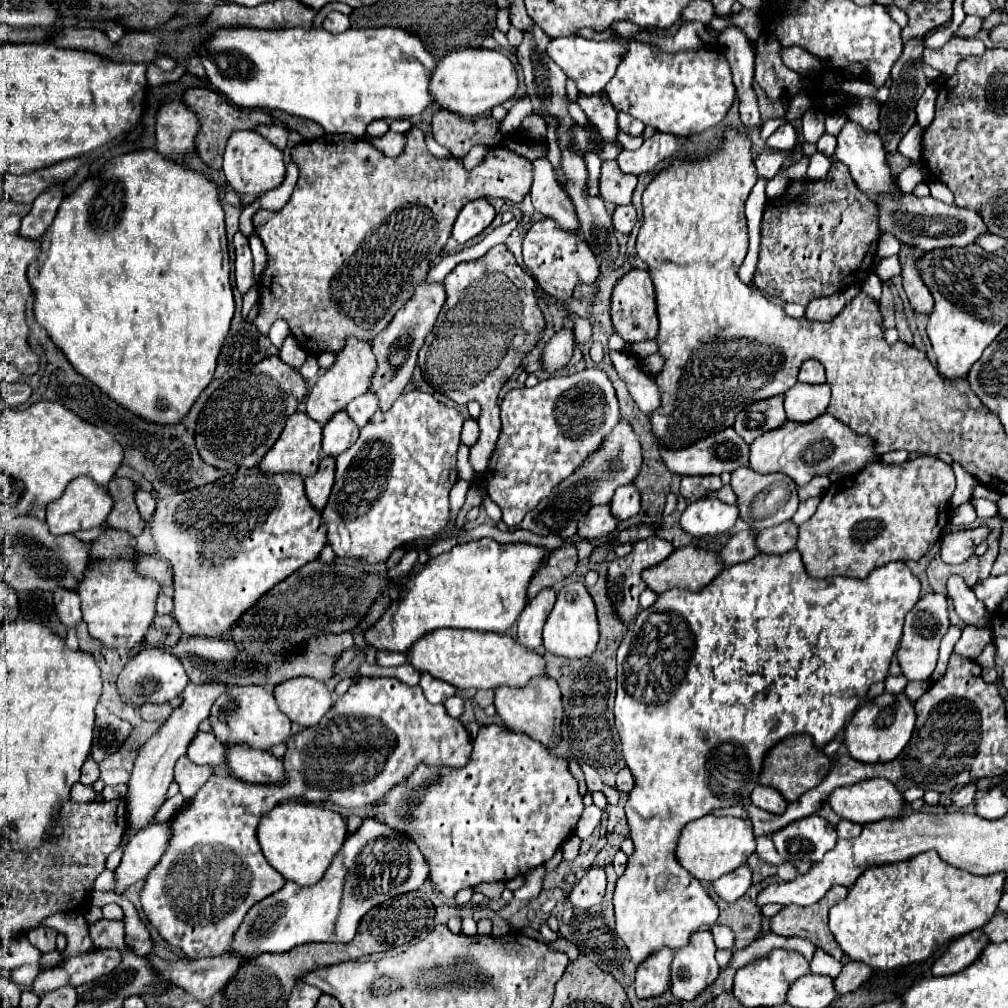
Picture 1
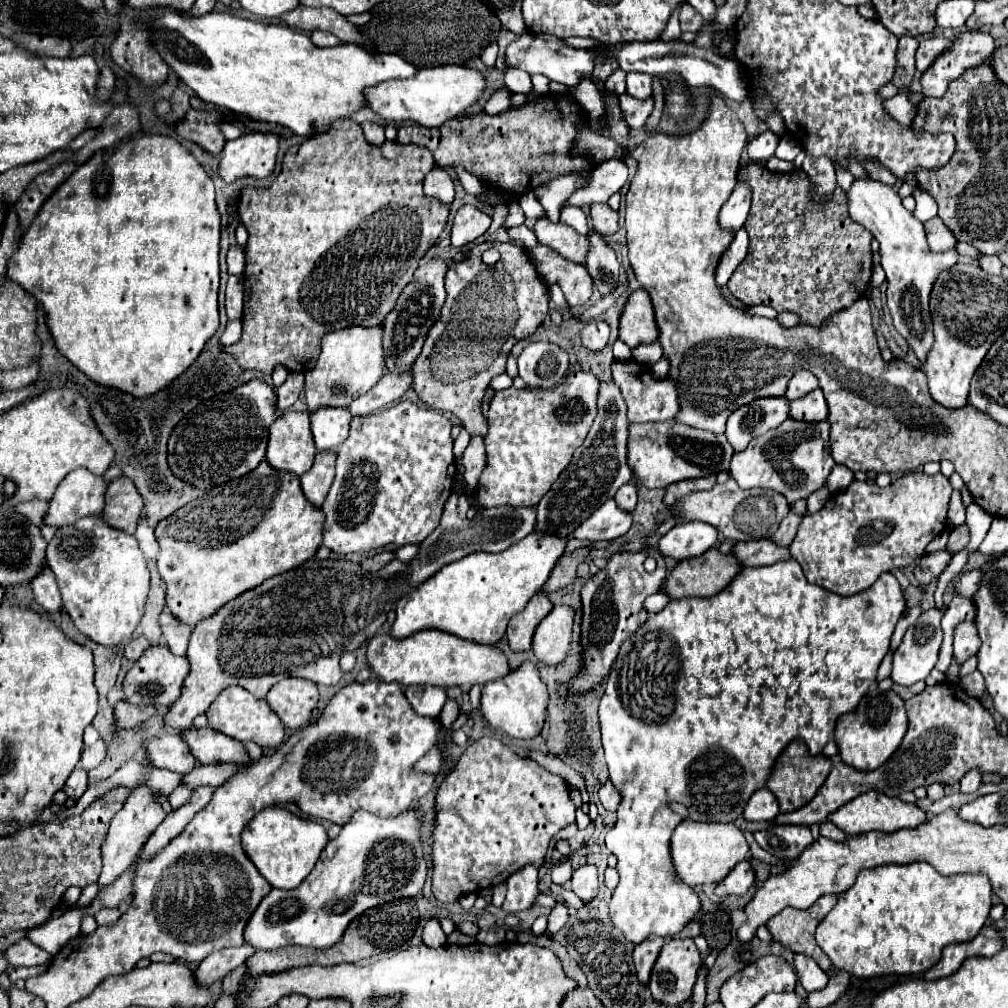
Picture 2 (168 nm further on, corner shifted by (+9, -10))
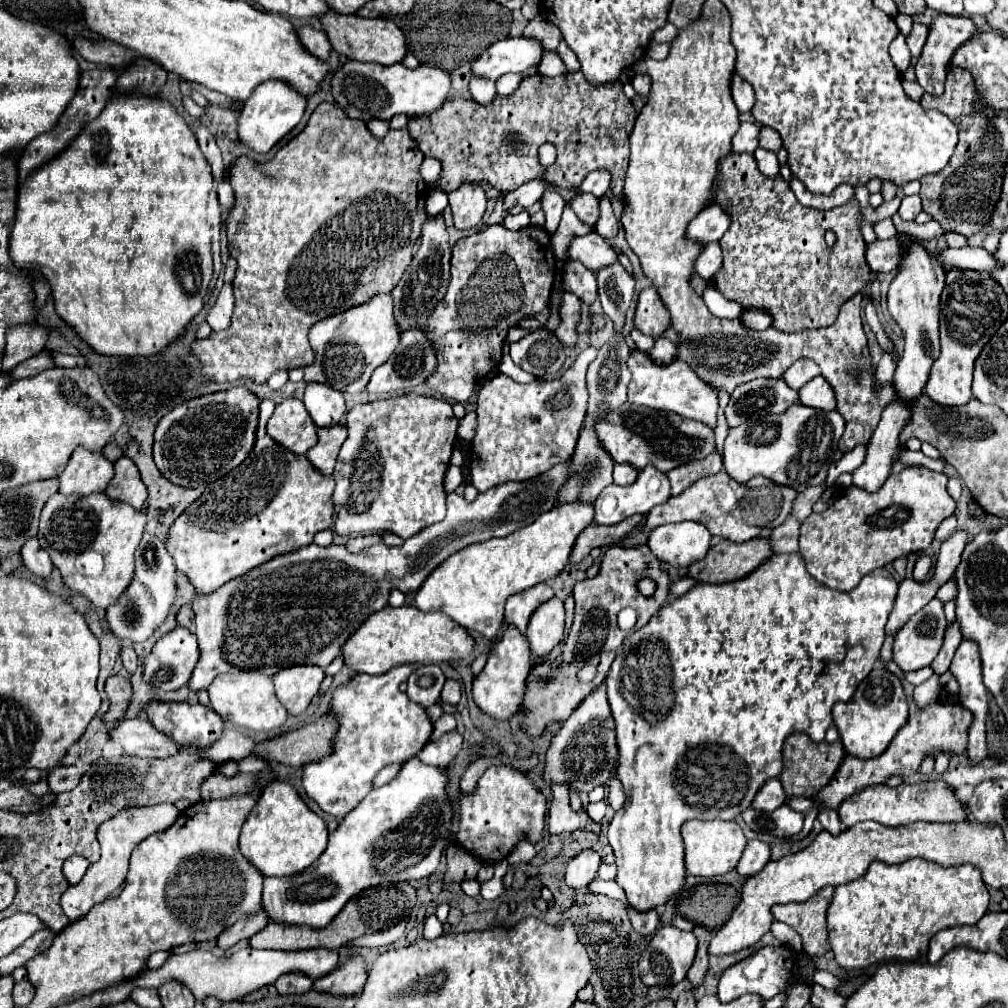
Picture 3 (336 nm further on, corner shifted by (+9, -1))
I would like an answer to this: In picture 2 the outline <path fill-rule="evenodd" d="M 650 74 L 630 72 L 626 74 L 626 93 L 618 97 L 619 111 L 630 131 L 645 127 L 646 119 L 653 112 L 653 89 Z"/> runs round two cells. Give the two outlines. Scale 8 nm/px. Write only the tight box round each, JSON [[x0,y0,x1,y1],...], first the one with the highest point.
[[626,72,653,101],[618,93,654,131]]

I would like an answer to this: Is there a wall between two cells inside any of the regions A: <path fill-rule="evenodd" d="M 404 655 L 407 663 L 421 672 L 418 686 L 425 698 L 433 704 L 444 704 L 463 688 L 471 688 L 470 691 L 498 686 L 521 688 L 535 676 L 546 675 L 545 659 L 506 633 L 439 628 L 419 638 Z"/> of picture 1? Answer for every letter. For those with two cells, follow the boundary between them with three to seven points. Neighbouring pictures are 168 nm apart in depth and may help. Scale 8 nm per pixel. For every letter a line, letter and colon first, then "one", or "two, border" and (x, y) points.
A: two, border (421, 674), (424, 672), (431, 673), (435, 677), (454, 685), (459, 690)

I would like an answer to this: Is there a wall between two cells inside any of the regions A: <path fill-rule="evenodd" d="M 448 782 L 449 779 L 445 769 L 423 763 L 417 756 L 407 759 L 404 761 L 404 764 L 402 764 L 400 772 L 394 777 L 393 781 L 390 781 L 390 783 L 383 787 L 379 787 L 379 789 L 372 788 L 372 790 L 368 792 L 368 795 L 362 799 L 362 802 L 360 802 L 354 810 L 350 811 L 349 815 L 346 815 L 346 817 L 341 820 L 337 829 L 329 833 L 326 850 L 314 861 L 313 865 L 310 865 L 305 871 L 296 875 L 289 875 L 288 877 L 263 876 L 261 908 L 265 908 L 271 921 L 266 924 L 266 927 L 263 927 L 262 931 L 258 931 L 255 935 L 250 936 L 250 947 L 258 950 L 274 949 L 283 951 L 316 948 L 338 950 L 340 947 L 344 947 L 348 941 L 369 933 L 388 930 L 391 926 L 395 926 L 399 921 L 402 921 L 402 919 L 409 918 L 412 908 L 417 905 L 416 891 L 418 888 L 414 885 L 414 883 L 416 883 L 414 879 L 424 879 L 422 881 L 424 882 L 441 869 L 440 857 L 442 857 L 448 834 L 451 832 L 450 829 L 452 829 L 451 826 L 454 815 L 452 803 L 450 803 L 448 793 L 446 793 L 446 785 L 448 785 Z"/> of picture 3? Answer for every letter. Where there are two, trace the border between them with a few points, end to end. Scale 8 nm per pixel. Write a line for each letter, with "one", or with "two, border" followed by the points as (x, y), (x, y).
A: two, border (413, 883), (398, 881), (368, 886), (355, 893), (321, 927), (285, 924), (271, 920)

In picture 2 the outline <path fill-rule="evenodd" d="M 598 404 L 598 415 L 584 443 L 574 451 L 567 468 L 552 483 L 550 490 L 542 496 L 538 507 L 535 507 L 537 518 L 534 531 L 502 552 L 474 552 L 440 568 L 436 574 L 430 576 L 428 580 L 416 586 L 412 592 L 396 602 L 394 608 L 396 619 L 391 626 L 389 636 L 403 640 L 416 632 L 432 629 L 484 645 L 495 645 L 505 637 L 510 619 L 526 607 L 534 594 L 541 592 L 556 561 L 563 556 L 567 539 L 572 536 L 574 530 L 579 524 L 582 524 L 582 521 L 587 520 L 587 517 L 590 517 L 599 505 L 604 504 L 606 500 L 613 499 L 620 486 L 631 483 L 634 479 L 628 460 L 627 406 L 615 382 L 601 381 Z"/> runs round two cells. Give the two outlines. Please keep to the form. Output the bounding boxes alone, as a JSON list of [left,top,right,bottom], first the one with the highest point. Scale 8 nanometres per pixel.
[[535,381,634,539],[389,531,567,645]]

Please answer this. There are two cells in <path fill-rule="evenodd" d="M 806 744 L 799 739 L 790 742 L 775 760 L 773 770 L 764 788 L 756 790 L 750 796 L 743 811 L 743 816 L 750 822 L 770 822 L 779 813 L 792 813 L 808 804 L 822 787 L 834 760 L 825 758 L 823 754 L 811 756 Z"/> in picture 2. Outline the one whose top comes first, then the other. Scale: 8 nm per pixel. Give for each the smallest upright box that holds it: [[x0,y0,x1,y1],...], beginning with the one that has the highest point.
[[765,739,834,813],[743,788,780,822]]

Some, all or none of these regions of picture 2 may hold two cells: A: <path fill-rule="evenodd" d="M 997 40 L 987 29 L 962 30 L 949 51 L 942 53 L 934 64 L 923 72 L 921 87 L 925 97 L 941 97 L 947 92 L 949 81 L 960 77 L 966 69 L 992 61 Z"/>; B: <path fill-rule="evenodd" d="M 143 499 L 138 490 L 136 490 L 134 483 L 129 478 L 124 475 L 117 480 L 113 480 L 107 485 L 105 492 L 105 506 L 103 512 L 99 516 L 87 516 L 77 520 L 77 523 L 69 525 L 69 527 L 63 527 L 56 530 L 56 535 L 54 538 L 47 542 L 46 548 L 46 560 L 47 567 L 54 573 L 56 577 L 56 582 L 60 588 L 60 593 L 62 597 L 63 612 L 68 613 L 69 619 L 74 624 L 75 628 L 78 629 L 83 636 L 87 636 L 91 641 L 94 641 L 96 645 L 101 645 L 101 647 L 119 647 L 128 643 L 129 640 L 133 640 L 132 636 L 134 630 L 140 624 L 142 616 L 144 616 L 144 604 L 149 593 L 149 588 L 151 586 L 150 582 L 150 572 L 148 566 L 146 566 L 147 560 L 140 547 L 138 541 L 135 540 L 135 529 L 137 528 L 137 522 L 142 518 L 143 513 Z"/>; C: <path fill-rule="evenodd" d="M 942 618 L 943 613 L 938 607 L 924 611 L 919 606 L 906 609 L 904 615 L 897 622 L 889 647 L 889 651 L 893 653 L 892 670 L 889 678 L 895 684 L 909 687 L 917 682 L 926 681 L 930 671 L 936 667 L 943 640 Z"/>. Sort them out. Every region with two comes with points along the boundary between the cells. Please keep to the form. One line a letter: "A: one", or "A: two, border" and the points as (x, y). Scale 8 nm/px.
A: one
B: two, border (101, 515), (111, 527), (132, 535)
C: two, border (922, 611), (914, 623), (905, 630), (899, 646), (892, 652)

